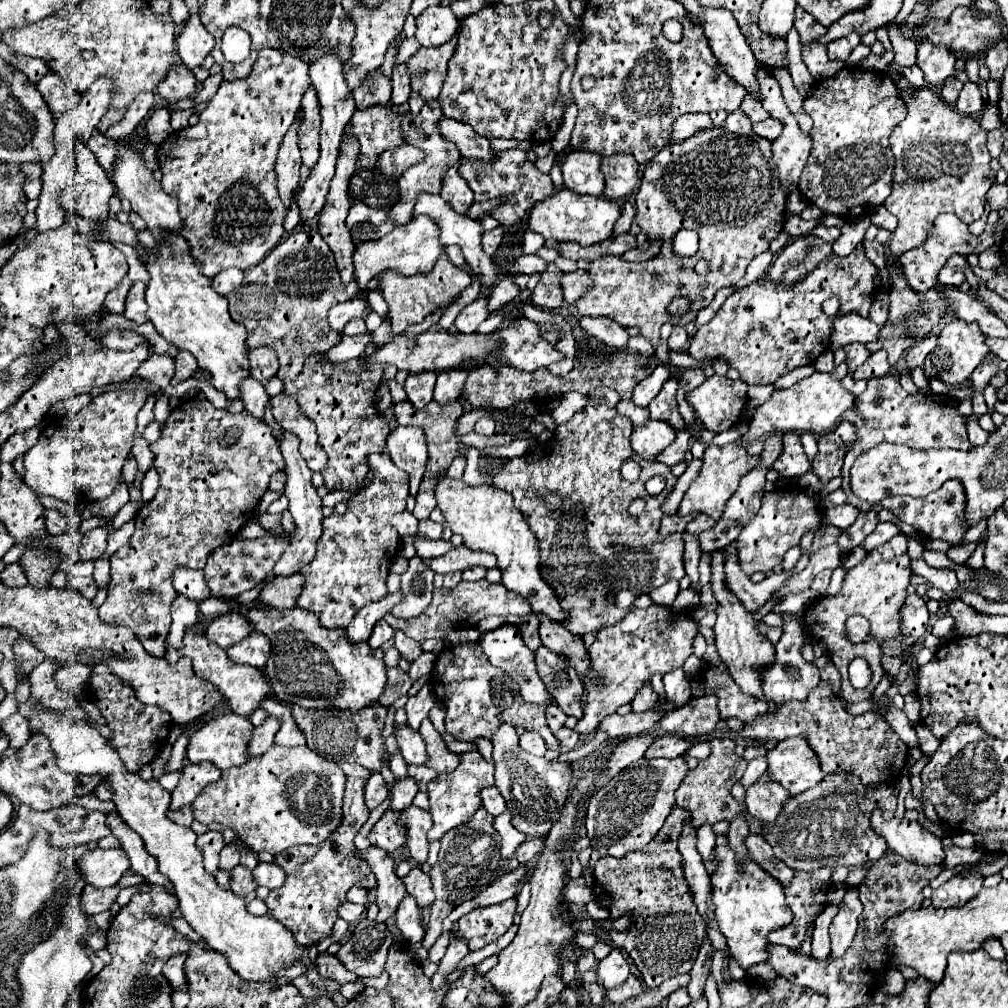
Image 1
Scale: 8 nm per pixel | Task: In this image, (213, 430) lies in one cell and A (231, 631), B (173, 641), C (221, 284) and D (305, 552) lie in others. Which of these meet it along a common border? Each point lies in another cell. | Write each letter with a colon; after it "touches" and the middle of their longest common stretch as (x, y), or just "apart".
A: apart
B: touches (170, 622)
C: apart
D: touches (281, 454)

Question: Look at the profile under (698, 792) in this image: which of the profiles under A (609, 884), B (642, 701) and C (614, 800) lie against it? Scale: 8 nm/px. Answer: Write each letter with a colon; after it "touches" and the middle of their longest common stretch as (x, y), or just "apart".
A: touches (685, 808)
B: apart
C: touches (678, 787)

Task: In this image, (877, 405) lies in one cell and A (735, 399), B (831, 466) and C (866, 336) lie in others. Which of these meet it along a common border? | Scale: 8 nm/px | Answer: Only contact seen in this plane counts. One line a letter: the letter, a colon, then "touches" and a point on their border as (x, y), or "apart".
A: apart
B: touches (855, 439)
C: apart

